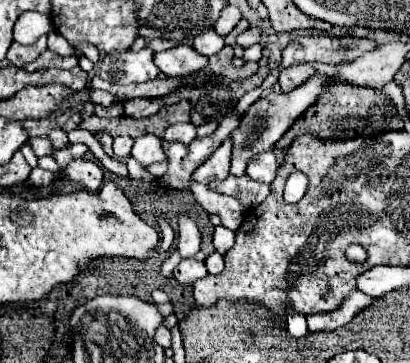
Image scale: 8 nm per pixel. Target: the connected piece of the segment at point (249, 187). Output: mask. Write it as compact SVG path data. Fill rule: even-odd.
M228 176L222 182L210 182L210 190L238 198L244 208L258 206L270 194L268 184L260 184L250 176Z

